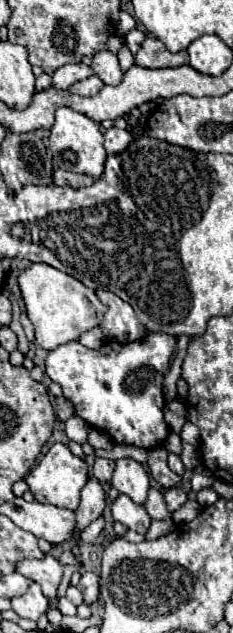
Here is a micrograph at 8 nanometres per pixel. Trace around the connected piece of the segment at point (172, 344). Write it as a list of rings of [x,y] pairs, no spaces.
[[[154,331],[146,333],[146,337],[140,341],[130,341],[130,343],[108,341],[100,349],[88,349],[78,341],[70,341],[48,353],[46,375],[62,387],[64,397],[74,405],[74,413],[82,417],[90,427],[108,433],[114,439],[114,443],[152,449],[164,445],[170,433],[170,427],[164,421],[162,381],[176,357],[176,351],[178,351],[178,339],[174,335],[154,333]]]

